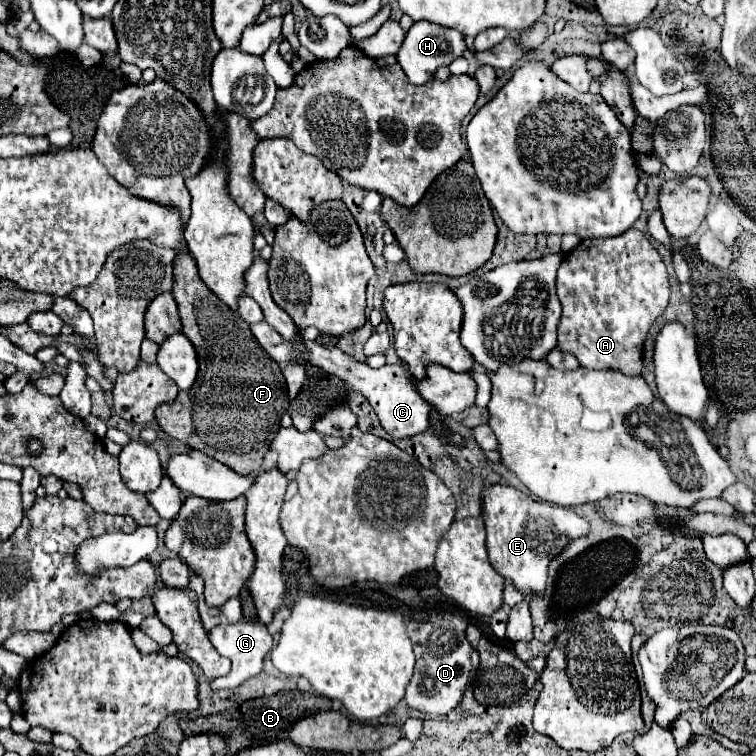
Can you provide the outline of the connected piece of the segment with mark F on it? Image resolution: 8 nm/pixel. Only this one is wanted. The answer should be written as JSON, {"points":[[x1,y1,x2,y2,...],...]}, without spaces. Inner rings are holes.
{"points":[[180,251,174,259,172,295,178,303,182,333,198,351,200,373,188,391,178,393,176,401,156,409,156,421,170,437,214,457,236,473,258,473,290,403,282,369,260,347,248,323,204,285,188,251]]}

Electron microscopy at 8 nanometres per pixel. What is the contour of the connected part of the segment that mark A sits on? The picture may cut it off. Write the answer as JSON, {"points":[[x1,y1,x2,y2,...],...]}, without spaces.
{"points":[[628,229,626,233,622,235,616,235,612,239,582,239,562,261,560,269,558,269,558,281,556,281,556,287,558,287,558,297,560,297,560,303,562,303,562,319,560,319,560,327,558,327,558,347,564,351,564,353,570,353,578,359,578,363,586,369,616,369,624,375,642,375,644,371,644,359,642,359,642,349,644,349,644,341,648,337,648,331,654,323,654,319,658,319,666,305,668,305,668,275,666,275,666,267,662,263,662,257,658,255,658,251,654,249,654,245,648,241,648,237,644,237,644,233,640,233,638,229]]}

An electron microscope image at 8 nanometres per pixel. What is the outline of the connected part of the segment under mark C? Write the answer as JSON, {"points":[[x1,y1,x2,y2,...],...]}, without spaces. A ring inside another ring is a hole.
{"points":[[306,341,306,347,310,351,310,359,320,369,328,371,330,375,340,377,344,383,354,387,356,391,362,391,364,397,374,407,382,429,392,439,406,439,418,433,424,433,430,427,430,405,420,397,418,389,412,383,412,375,406,371,404,365,384,365,380,369,372,369,366,363,358,363,346,353,342,353,336,347,322,347,316,341]]}

